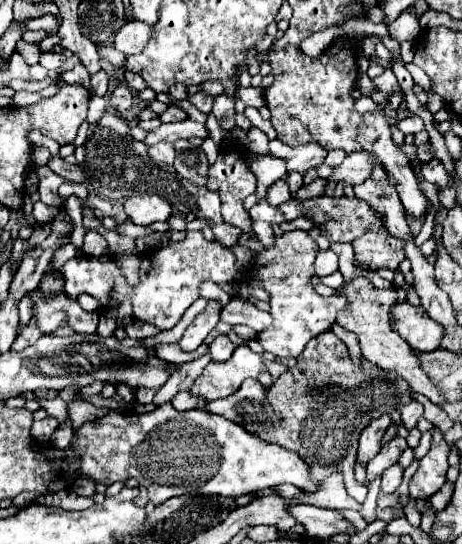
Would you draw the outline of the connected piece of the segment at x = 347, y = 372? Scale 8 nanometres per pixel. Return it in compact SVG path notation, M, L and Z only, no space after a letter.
M324 331L308 341L296 361L298 363L282 373L270 387L268 401L274 409L272 427L258 431L256 437L298 453L314 481L340 473L346 491L362 503L368 489L354 479L358 437L362 429L370 425L370 419L378 419L380 415L400 417L402 405L412 401L412 389L404 385L402 377L376 367L376 363L368 363L364 357L360 363L354 363L344 341L332 331Z

